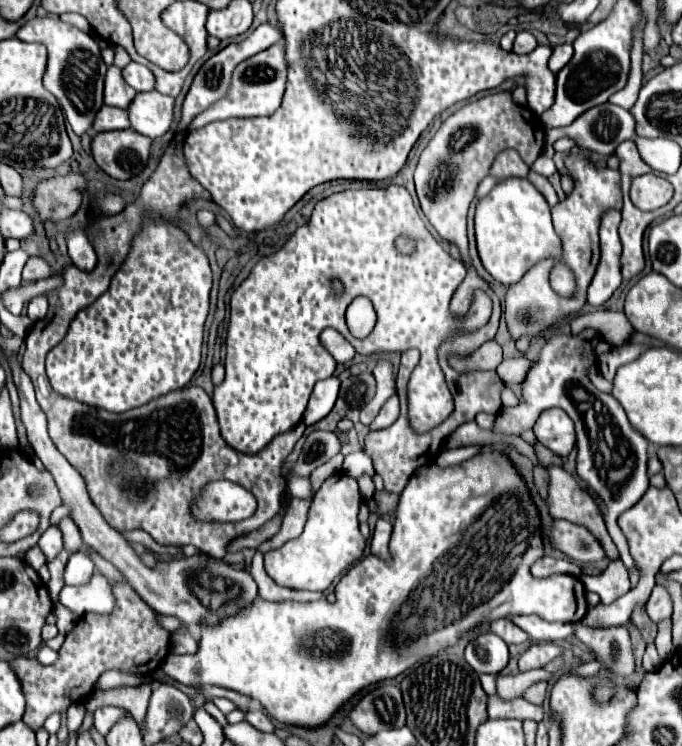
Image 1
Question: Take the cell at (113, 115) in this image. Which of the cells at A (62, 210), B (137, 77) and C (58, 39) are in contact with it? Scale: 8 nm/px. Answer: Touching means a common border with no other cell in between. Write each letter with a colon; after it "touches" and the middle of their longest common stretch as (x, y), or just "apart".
A: apart
B: apart
C: touches (95, 117)

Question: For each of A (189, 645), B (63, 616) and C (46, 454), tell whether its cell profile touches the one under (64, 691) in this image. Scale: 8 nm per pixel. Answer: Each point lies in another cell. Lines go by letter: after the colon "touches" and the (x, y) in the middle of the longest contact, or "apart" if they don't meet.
A: touches (169, 642)
B: touches (72, 627)
C: touches (142, 599)

